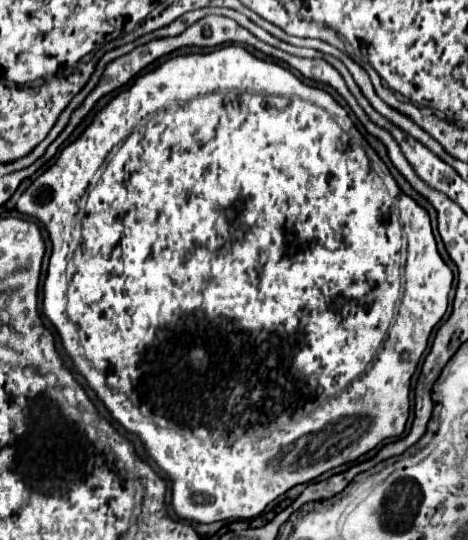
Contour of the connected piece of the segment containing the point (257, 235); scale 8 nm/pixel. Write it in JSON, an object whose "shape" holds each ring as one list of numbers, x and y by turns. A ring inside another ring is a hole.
{"shape":[[228,45,206,55,196,53,168,59,158,69,138,77,130,89,118,93,94,117,88,129,74,143,62,149,56,163,22,193,16,209,24,215,40,219,52,239,52,255,44,281,44,315,56,327,66,353,72,357,80,375,84,375,88,385,102,399,110,415,126,431,136,433,142,439,148,455,158,463,158,467,164,465,162,471,166,471,172,479,172,507,178,517,192,523,254,519,266,509,266,505,270,505,278,495,286,493,294,485,308,483,330,469,352,463,372,451,384,439,400,437,404,433,410,409,410,379,426,349,432,327,446,313,452,271,436,249,428,213,398,189,396,181,388,173,388,167,366,145,347,111,326,91,304,85,288,69,262,61,248,53,244,47,236,45],[108,153,110,161,96,185,98,193,100,189,102,193,94,195,92,191,84,209,80,211,78,203,86,193,94,173,106,163],[196,345,206,349,210,363,204,369,188,371,186,357,188,351]]}

